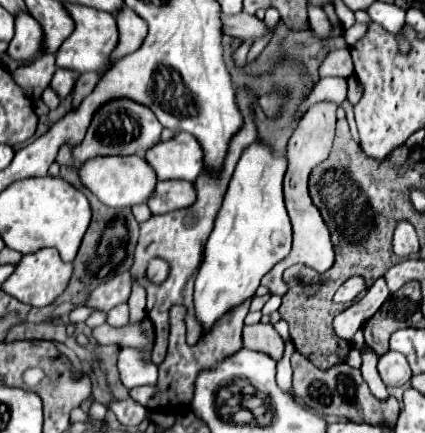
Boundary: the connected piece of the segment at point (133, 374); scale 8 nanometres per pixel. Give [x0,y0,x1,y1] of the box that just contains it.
[118,347,158,391]

